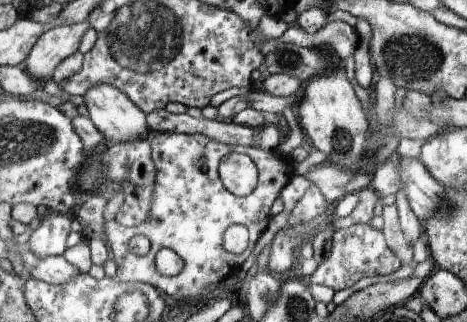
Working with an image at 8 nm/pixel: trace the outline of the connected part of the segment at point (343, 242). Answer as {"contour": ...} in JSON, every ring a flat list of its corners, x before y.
{"contour":[[355,224,350,228,336,230,332,242,330,254,312,273,311,284,321,284,338,292,352,287,362,278,386,276,401,267,398,257,388,248,382,231,373,229,369,224]]}

